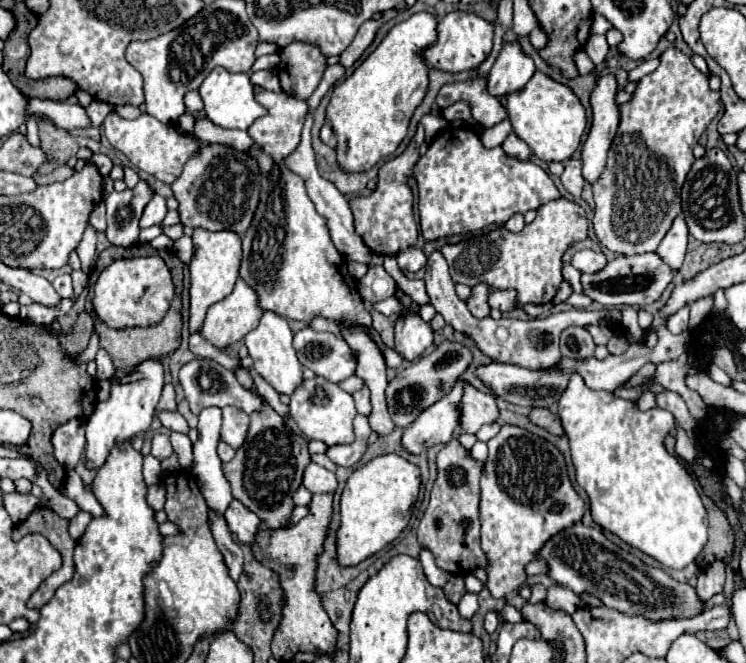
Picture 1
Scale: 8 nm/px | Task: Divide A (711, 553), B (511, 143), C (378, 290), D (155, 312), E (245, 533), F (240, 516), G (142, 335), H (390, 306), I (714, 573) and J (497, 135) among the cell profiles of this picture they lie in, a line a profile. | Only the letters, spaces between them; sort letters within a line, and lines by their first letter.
A
B
C
D
E F
G
H
I
J

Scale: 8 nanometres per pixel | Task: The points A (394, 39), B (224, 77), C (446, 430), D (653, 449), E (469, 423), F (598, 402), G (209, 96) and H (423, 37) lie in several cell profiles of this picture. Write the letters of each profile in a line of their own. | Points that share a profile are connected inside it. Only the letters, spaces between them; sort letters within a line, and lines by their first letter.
A H
B G
C
D F
E

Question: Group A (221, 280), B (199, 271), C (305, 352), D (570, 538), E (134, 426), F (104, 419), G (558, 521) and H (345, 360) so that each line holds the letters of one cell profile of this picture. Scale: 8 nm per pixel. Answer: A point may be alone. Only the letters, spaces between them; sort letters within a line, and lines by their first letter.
A B
C H
D
E F
G

